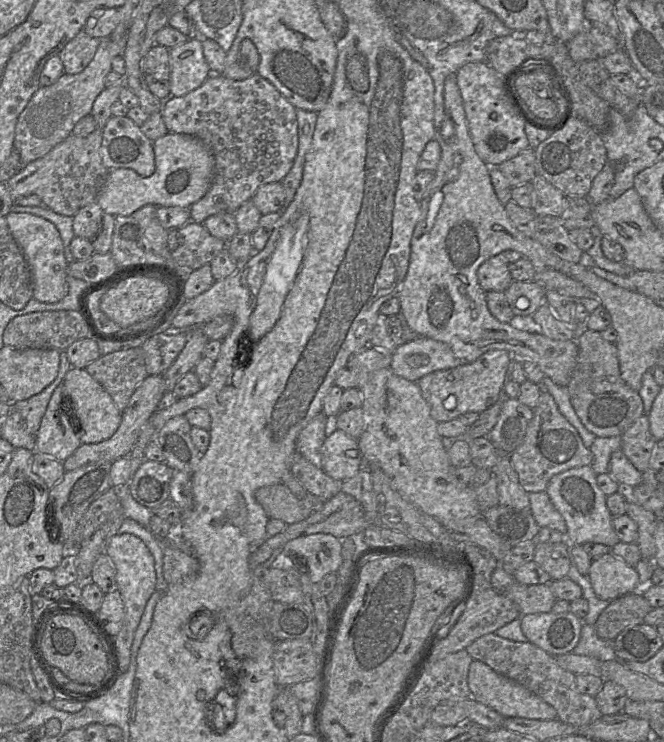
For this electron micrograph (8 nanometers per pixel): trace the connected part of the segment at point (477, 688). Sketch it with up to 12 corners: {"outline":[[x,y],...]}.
{"outline":[[473,660],[471,697],[503,717],[555,720],[556,710]]}

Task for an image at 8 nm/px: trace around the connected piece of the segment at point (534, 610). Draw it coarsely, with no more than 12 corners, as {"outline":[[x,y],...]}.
{"outline":[[515,581],[501,593],[521,616],[551,612],[550,583]]}

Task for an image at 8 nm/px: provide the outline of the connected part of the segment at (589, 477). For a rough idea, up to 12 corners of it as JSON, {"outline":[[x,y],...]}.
{"outline":[[591,466],[553,476],[545,492],[566,540],[620,541]]}

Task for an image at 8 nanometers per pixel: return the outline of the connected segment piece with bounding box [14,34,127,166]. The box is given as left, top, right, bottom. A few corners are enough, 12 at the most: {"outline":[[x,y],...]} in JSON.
{"outline":[[127,34],[101,38],[88,66],[40,87],[18,117],[21,166],[91,113]]}

